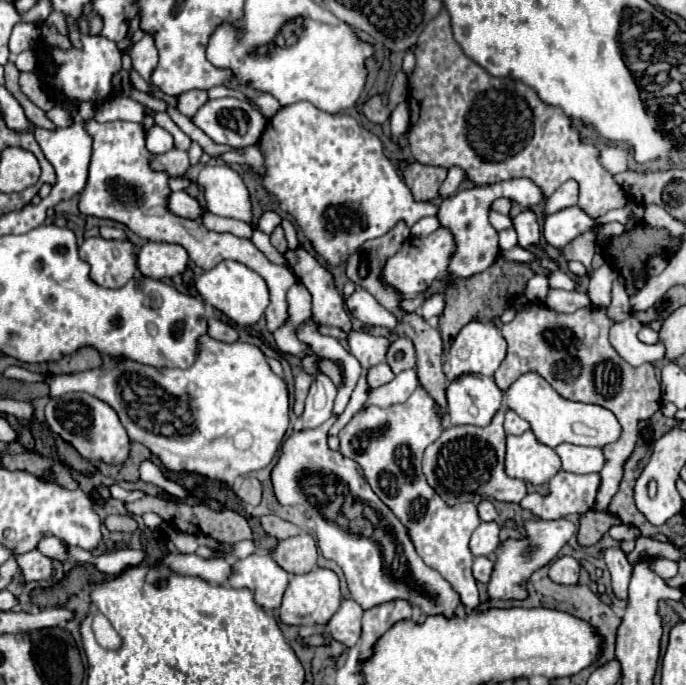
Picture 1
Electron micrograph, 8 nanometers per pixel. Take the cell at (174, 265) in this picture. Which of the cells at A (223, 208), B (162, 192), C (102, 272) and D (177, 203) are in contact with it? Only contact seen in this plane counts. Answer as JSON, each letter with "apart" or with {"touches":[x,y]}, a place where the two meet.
{"A":"apart","B":{"touches":[172,243]},"C":{"touches":[136,261]},"D":"apart"}

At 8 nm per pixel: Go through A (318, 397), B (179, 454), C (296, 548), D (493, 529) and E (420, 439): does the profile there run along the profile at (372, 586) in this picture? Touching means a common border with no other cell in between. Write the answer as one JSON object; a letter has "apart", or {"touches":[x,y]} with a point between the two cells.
{"A":{"touches":[324,421]},"B":{"touches":[281,444]},"C":{"touches":[316,545]},"D":"apart","E":{"touches":[403,525]}}

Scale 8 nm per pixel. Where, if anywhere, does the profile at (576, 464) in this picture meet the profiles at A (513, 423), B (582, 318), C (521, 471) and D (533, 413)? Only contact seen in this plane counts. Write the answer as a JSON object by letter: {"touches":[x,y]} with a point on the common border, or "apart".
{"A":"apart","B":{"touches":[604,460]},"C":{"touches":[559,457]},"D":{"touches":[579,445]}}

